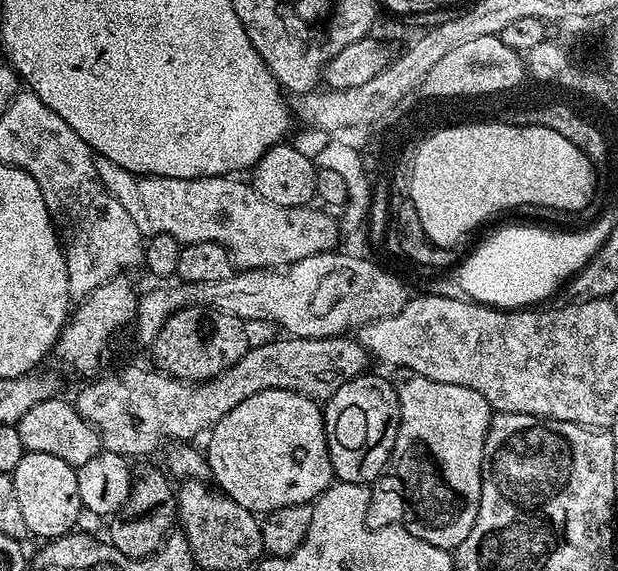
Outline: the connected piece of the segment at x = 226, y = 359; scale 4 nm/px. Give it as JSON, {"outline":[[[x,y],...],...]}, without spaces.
{"outline":[[[186,306],[184,310],[169,316],[169,320],[155,337],[154,365],[162,373],[182,379],[185,383],[208,382],[223,370],[237,364],[241,356],[245,356],[249,341],[247,342],[247,334],[242,328],[244,329],[240,319],[223,314],[220,310],[208,310],[205,306]]]}

